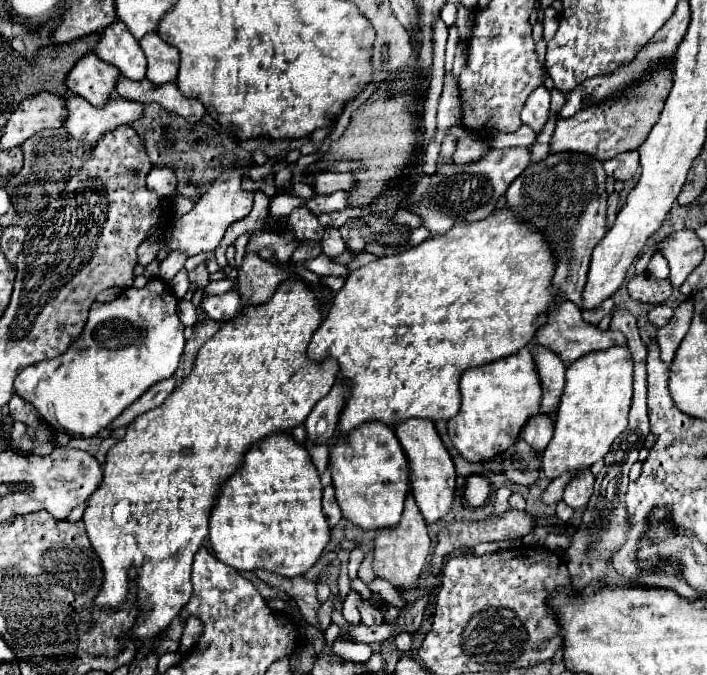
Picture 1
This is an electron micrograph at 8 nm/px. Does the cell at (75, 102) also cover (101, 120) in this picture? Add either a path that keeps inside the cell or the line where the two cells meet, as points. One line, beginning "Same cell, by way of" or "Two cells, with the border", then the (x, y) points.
Same cell, by way of (85, 108)

